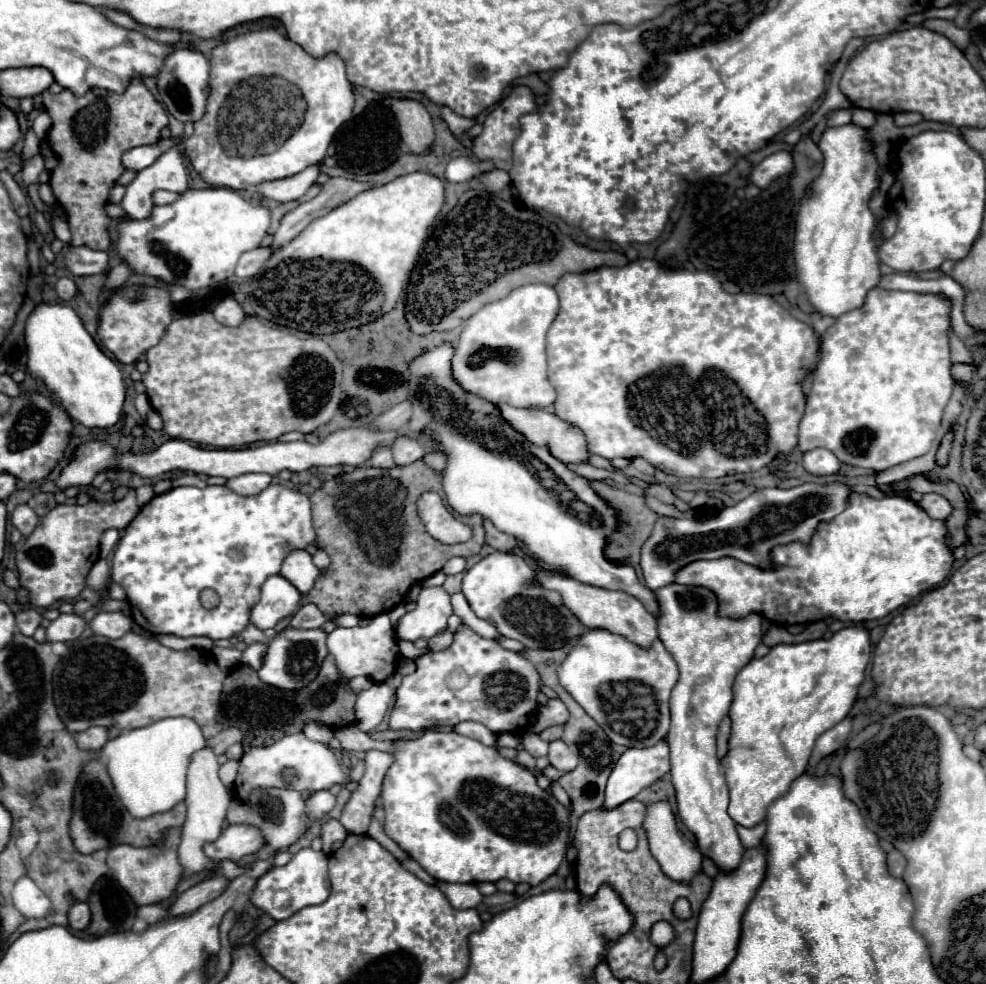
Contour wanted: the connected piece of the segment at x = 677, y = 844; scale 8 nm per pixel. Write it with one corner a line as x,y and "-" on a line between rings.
656,802
648,806
648,816
644,822
644,830
648,832
648,842
650,842
650,852
658,860
662,872
678,882
690,882
700,870
702,870
702,852
692,844
676,826
674,812
668,806
668,802

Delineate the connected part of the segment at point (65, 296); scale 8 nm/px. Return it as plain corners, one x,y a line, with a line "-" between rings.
58,278
58,282
56,282
56,294
58,294
58,298
60,300
72,300
74,298
74,294
76,294
76,284
74,284
74,280
72,278

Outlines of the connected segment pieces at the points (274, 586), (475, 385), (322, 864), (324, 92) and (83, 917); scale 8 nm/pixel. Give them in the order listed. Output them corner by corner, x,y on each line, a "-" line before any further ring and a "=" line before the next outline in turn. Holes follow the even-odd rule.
280,574
270,576
262,586
262,598
252,608
250,622
260,630
274,628
280,620
294,614
302,594
=
526,284
506,298
482,306
464,322
452,356
452,376
462,390
514,408
548,408
556,392
546,376
546,332
556,318
558,296
548,284
-
482,354
482,364
472,364
472,356
=
302,848
292,860
284,866
272,866
264,876
258,878
250,902
260,908
262,912
270,914
274,920
284,920
294,912
322,904
330,894
330,880
328,880
328,856
324,852
316,852
312,848
=
274,28
240,34
214,48
210,80
212,94
206,114
194,124
194,134
184,140
184,152
200,178
216,188
244,190
266,180
294,176
322,162
336,130
350,120
354,108
354,92
346,78
344,62
336,54
316,60
298,44
292,44
292,40
280,36
=
76,902
70,908
68,918
70,918
70,928
86,930
88,924
90,924
90,908
88,908
88,904
86,902

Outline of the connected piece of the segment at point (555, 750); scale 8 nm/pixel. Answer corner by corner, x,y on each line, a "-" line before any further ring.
562,740
550,742
548,760
550,760
550,764
552,764
554,768
558,768
558,770
562,770
562,772
572,772
572,768
576,768
576,764
578,764
574,752
572,752

